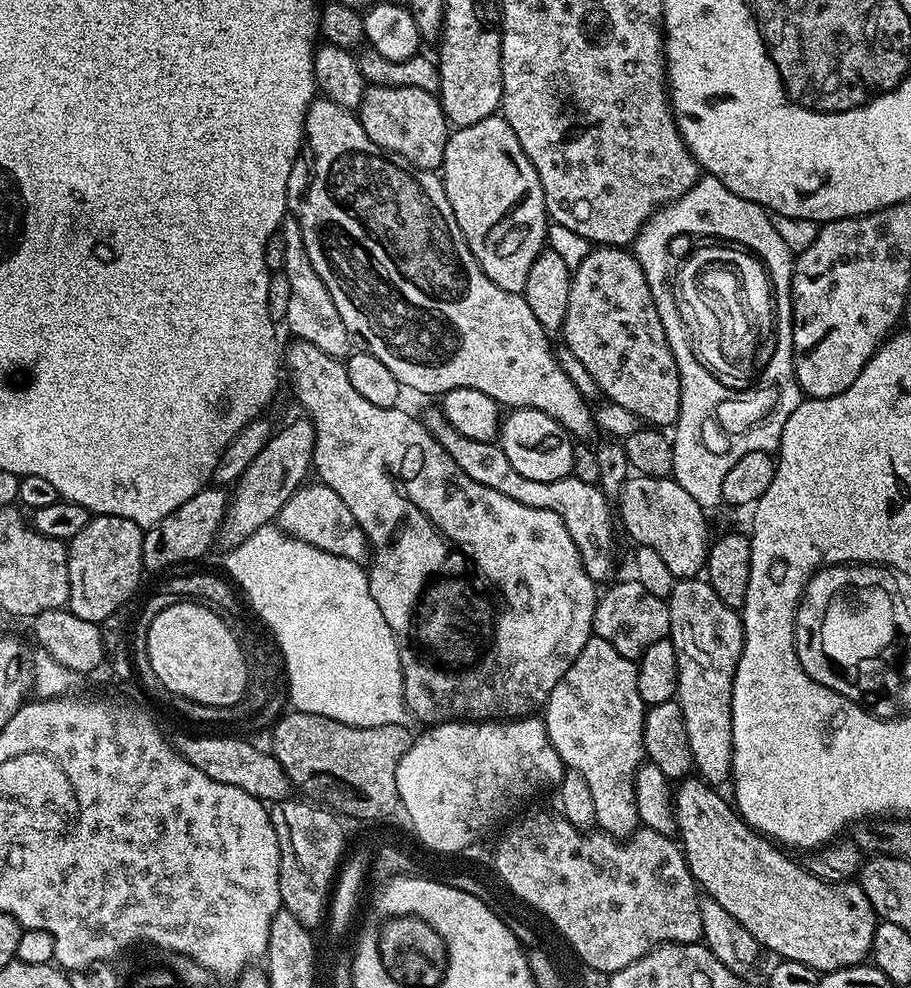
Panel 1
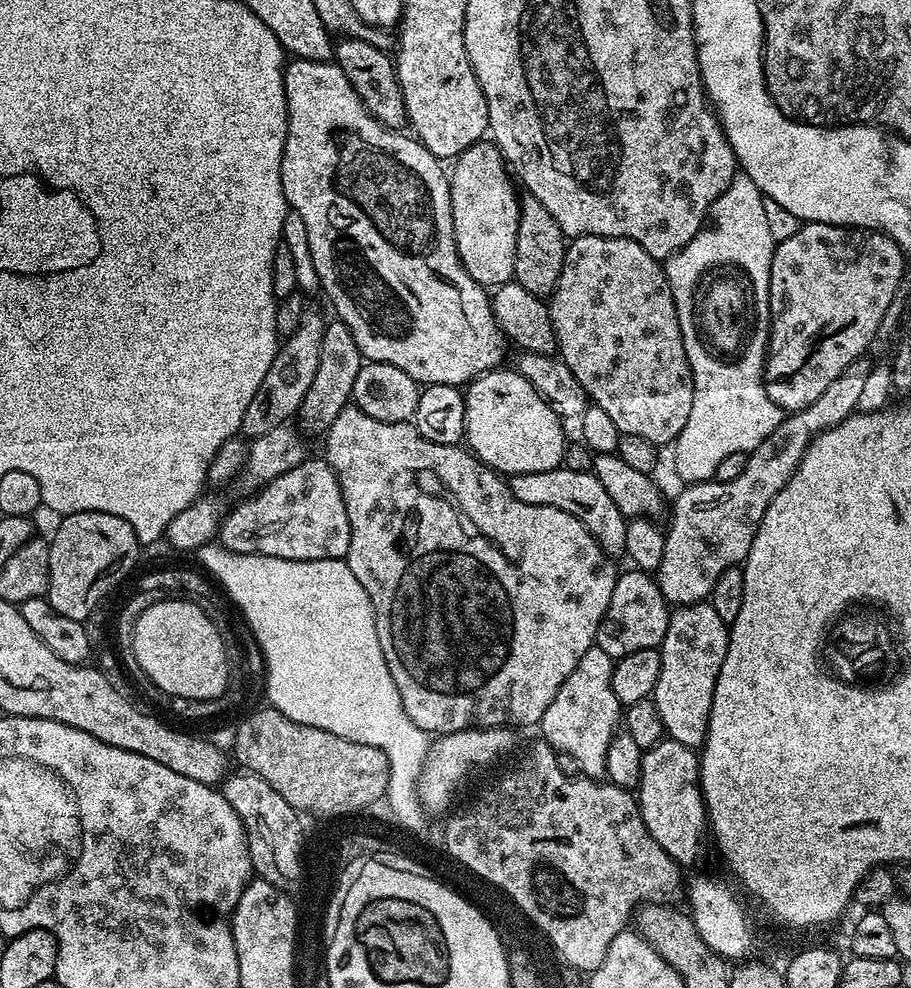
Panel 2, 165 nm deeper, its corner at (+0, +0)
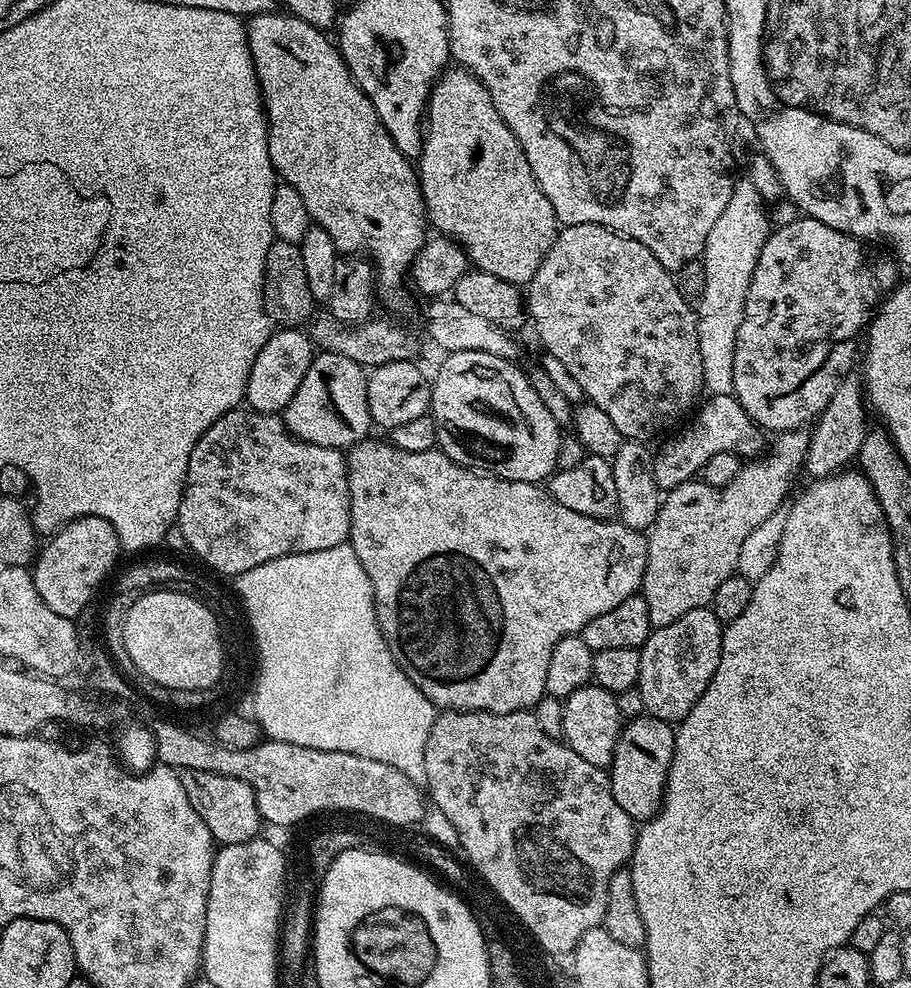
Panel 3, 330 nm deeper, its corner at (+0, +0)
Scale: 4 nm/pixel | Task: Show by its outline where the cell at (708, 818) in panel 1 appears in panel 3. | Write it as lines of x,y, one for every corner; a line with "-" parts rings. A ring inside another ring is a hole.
641,714
623,725
610,765
610,779
618,806
622,806
632,820
647,822
660,811
675,745
676,728
667,720

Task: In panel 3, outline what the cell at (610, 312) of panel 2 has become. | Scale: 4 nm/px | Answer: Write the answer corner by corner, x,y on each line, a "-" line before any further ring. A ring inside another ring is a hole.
569,224
557,231
554,246
550,246
546,258
542,258
538,274
534,274
534,278
526,285
526,316
529,321
532,319
532,324
536,327
536,336
544,347
543,351
565,364
566,370
570,370
570,374
578,381
578,386
582,386
585,397
614,422
624,440
652,442
659,432
664,432
667,428
675,429
693,411
692,403
699,398
700,392
705,391
702,350
698,350
698,316
693,305
691,308
687,298
680,293
676,279
673,273
662,266
662,262
658,262
658,258
654,258
654,254
650,254
650,250
646,250
646,246
642,246
642,242
623,236
621,232
606,226

